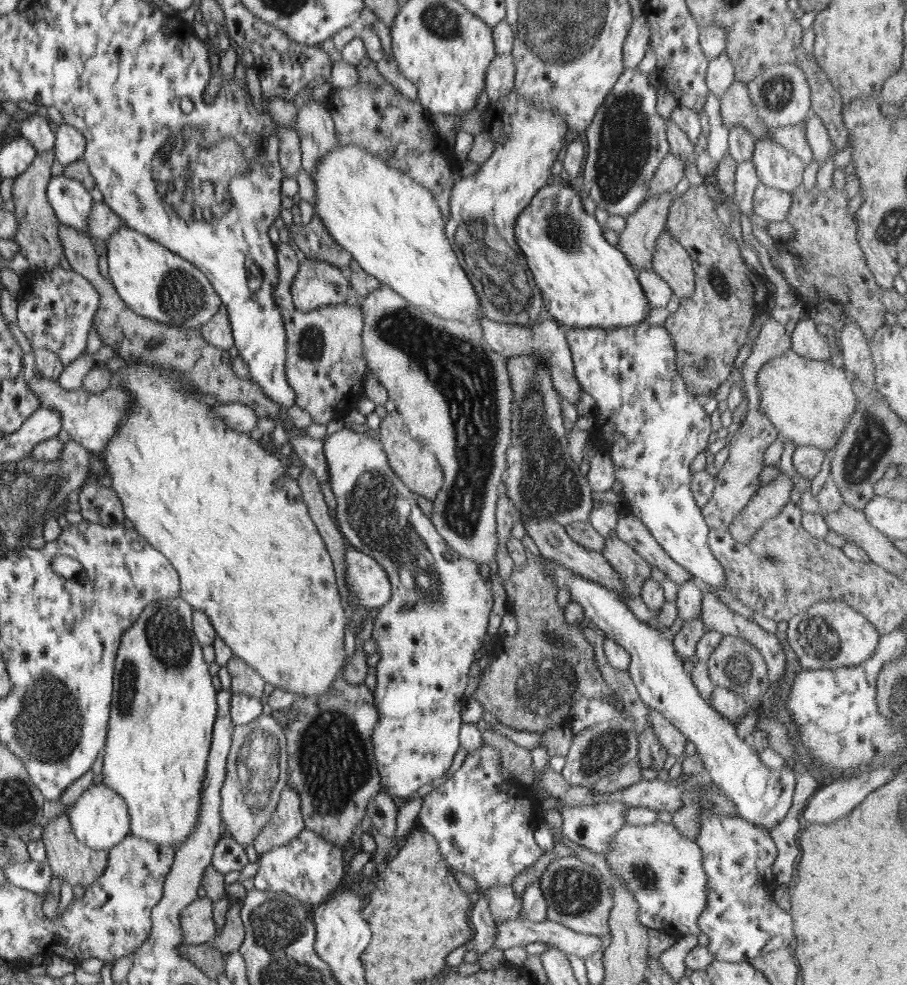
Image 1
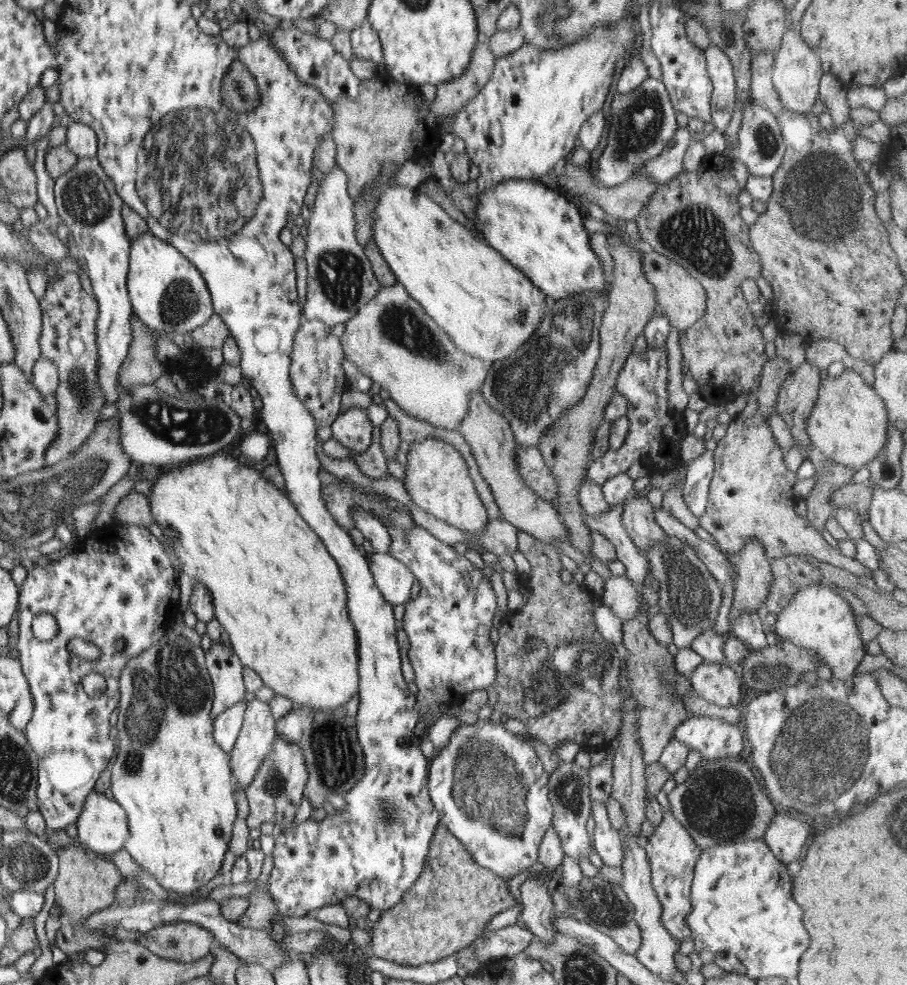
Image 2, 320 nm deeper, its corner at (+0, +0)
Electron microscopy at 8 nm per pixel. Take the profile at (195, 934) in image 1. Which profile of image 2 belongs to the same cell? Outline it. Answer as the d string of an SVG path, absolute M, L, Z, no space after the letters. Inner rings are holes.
M174 921L143 934L146 948L170 961L194 962L211 952L214 935L198 924Z

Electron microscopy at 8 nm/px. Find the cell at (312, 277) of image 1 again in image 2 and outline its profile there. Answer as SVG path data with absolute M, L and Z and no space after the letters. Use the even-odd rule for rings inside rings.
M335 166L330 172L324 173L320 188L314 201L314 210L309 219L304 257L307 262L307 293L303 316L307 320L321 320L329 327L335 327L349 321L369 300L372 300L382 288L376 280L372 263L368 260L356 238L356 219L354 200L347 191L347 174Z

